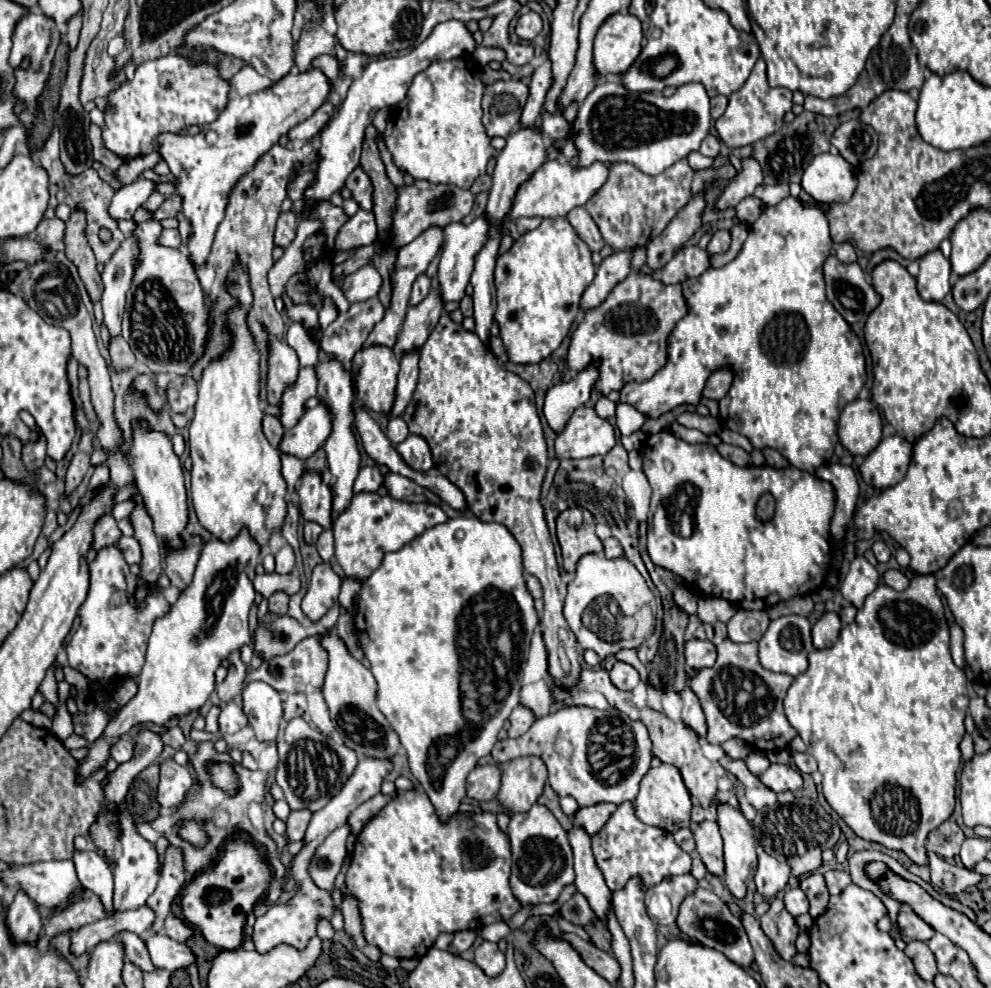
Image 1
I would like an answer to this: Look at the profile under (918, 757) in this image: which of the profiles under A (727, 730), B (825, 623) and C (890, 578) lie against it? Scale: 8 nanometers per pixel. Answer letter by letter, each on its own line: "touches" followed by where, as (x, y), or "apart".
A: touches (784, 709)
B: touches (833, 643)
C: touches (894, 588)

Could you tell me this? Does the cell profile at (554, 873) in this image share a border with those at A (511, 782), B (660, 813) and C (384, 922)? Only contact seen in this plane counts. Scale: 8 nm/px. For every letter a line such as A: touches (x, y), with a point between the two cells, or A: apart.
A: touches (525, 811)
B: apart
C: touches (510, 871)

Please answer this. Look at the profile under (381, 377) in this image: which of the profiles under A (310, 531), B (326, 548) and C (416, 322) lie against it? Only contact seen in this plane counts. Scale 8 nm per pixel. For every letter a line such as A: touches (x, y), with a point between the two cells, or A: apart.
A: apart
B: apart
C: touches (395, 353)

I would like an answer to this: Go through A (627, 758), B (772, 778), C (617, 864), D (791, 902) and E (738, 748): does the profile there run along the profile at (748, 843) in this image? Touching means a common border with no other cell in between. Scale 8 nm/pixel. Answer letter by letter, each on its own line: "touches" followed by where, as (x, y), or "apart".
A: apart
B: apart
C: apart
D: apart
E: apart

